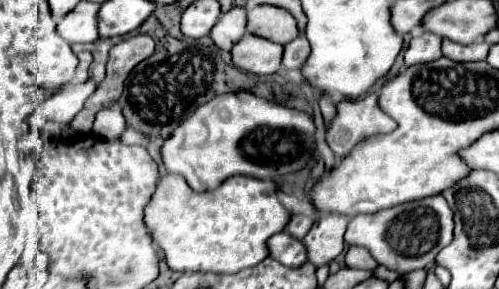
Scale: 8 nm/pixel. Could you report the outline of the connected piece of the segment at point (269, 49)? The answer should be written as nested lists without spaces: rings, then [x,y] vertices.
[[[247,32],[231,50],[233,64],[255,76],[267,76],[281,70],[283,46]]]

